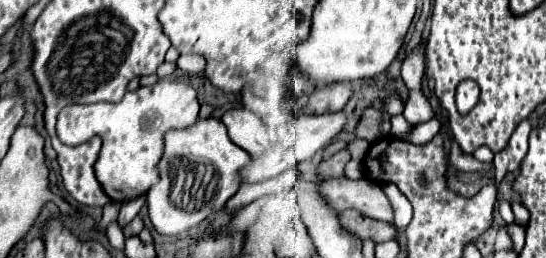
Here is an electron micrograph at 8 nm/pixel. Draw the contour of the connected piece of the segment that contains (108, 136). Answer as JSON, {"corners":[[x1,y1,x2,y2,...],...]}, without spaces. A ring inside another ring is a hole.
{"corners":[[157,81,149,87,139,87,137,91,127,91,123,101,119,103,93,103,93,105,69,105,63,111,65,129,57,127,57,135,61,141,69,137,77,137,79,141,87,141,93,135,103,139,103,147,95,161,95,177,101,183,103,191,111,201,123,203,129,199,137,199,149,191,153,183,157,183,157,161,163,149,163,135,169,129,179,129,191,125,199,115,197,91,189,83,181,81],[73,121,81,123,79,129,71,129]]}

